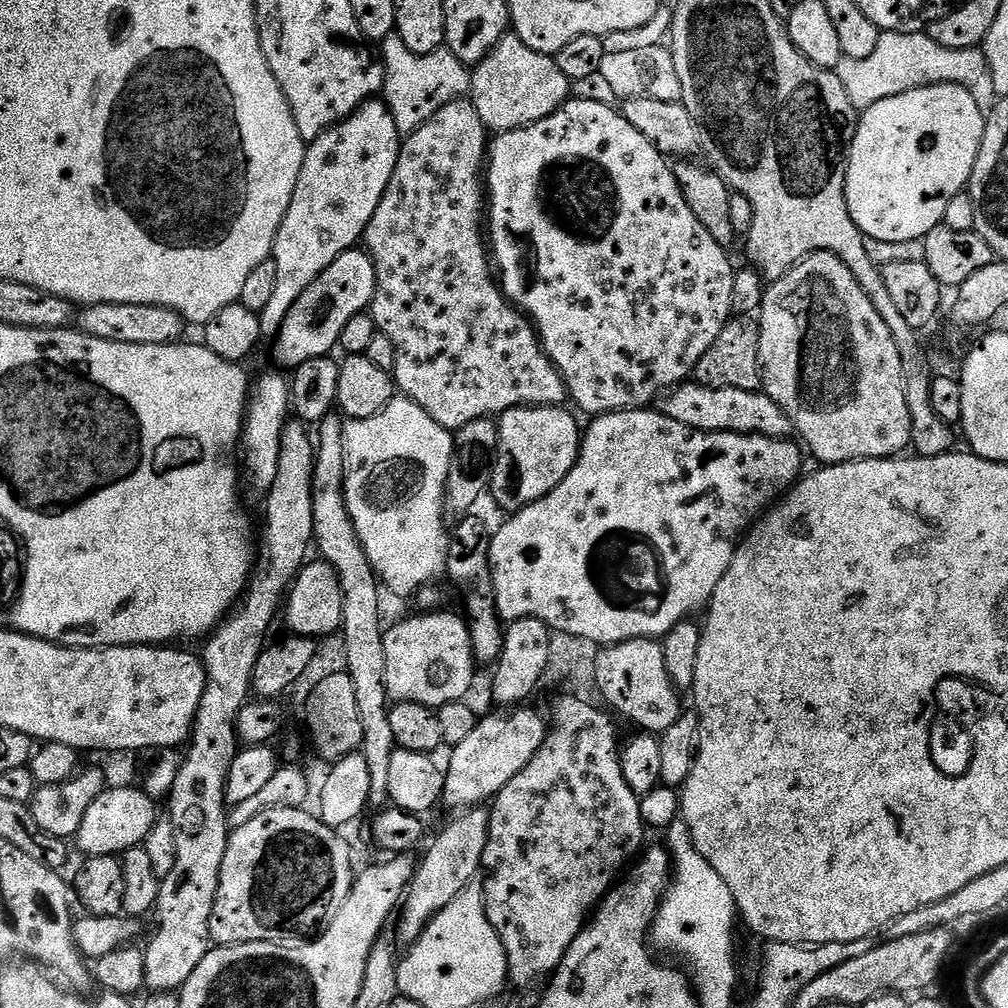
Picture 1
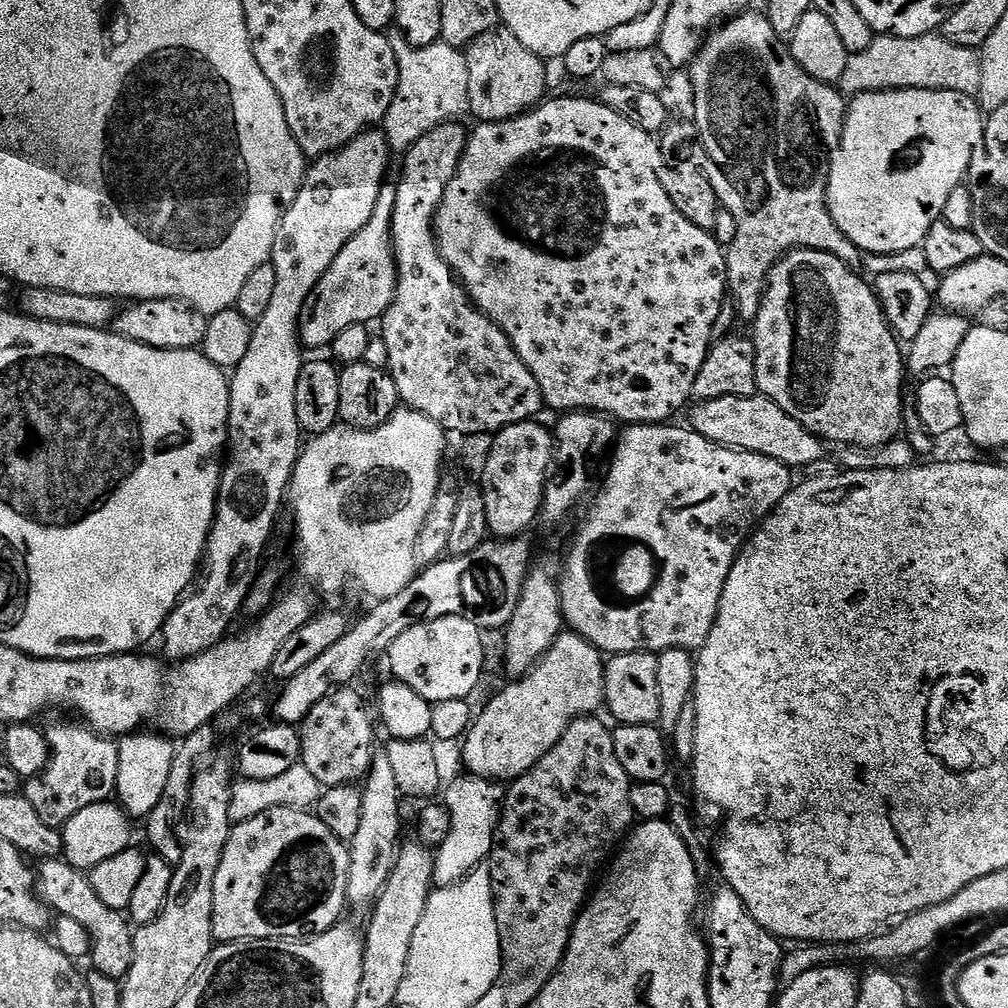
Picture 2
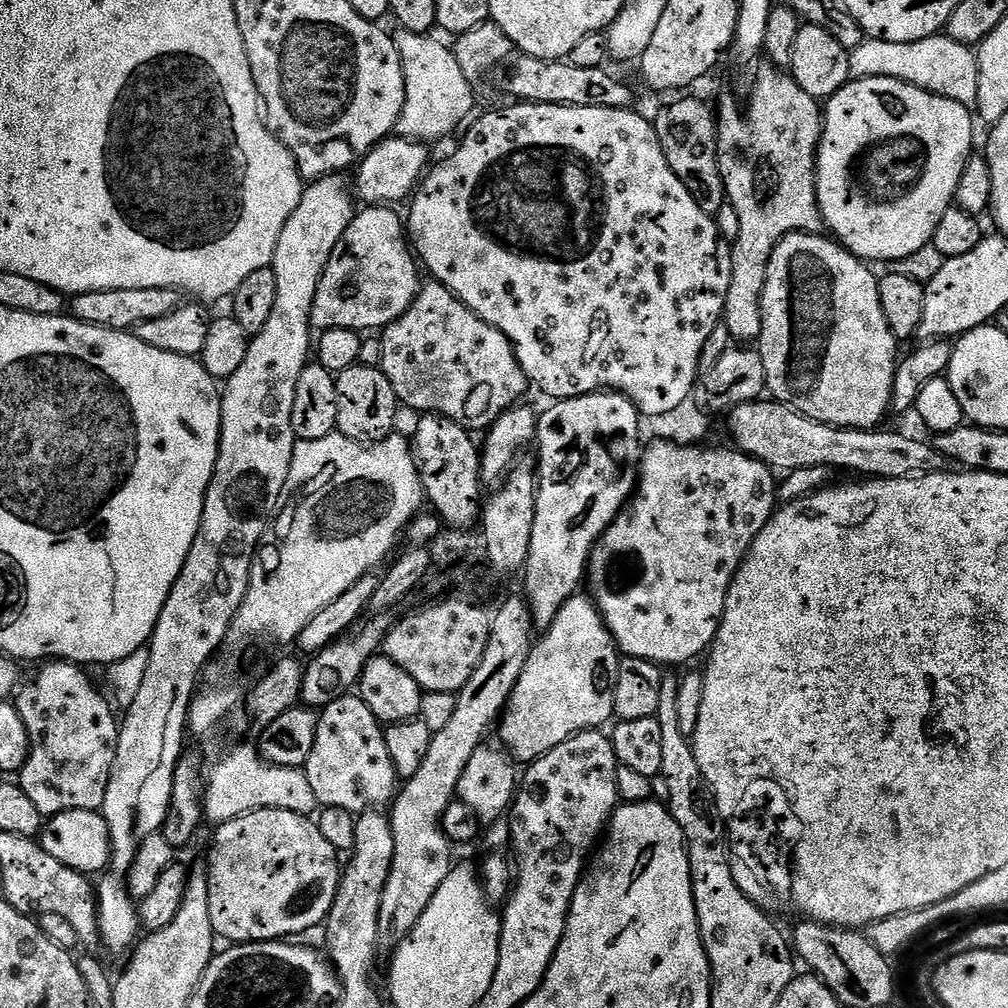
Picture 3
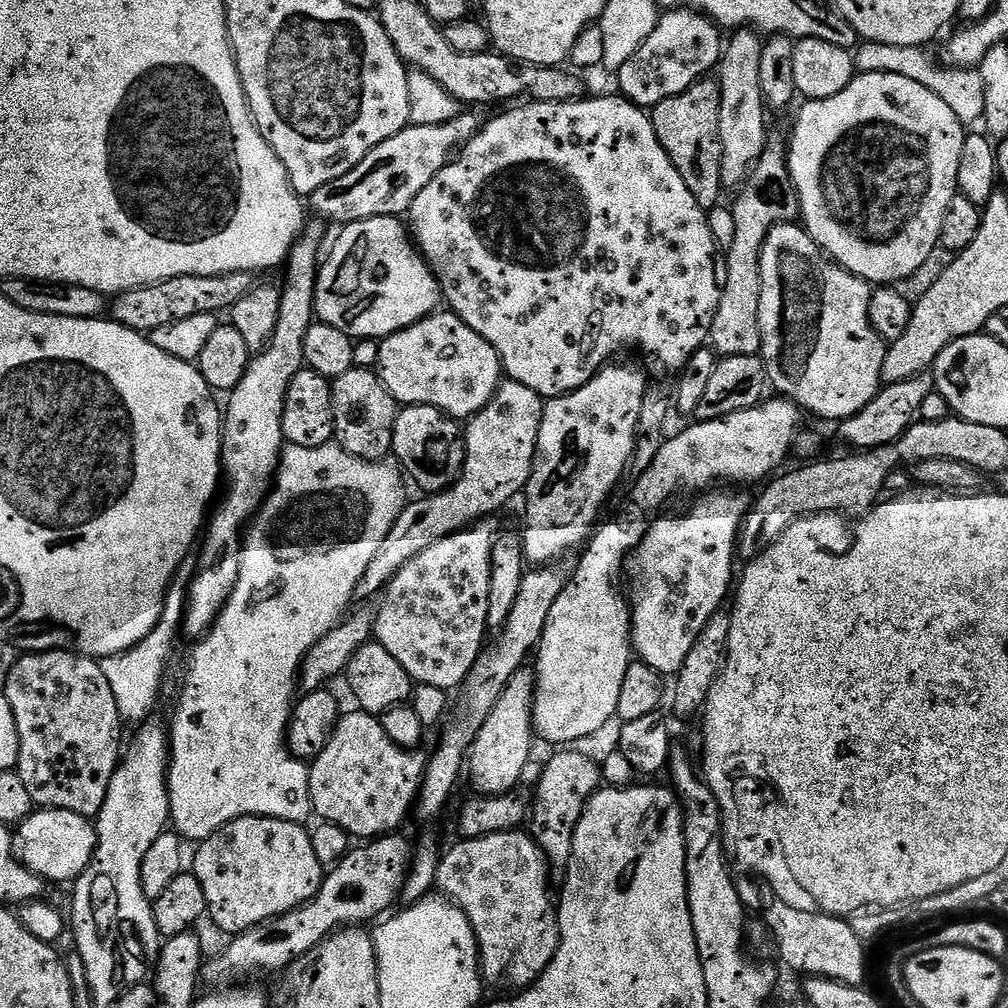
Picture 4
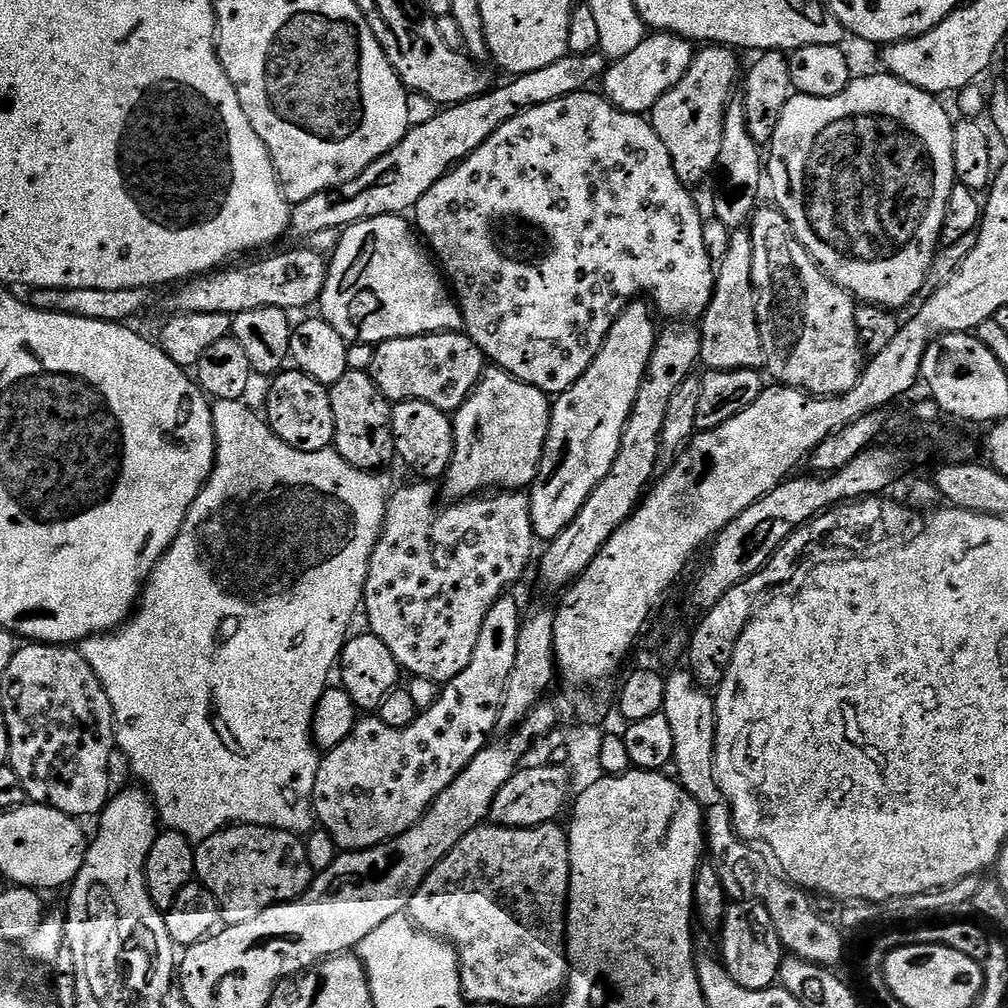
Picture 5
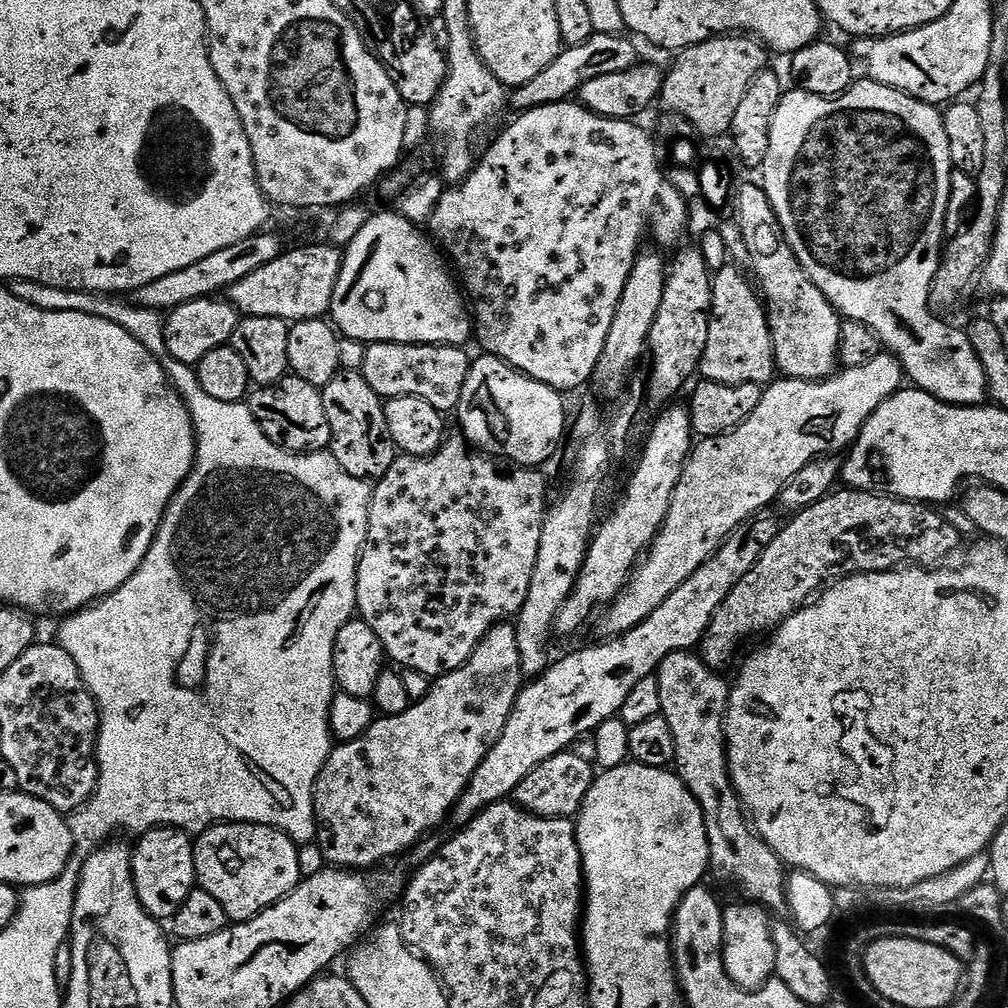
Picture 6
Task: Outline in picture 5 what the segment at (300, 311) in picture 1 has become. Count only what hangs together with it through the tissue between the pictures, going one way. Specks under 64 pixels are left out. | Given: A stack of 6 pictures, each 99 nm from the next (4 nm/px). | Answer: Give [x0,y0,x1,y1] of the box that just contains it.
[318,215,464,346]

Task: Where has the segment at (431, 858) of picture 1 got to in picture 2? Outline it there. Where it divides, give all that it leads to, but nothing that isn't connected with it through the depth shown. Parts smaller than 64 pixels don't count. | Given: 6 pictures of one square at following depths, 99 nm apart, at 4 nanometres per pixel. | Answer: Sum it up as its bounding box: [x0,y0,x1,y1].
[432,775,505,888]

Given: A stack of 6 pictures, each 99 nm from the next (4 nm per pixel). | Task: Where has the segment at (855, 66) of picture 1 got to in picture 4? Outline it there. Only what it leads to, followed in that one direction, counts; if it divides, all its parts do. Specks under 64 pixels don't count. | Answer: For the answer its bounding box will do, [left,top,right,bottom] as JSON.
[855,42,986,126]

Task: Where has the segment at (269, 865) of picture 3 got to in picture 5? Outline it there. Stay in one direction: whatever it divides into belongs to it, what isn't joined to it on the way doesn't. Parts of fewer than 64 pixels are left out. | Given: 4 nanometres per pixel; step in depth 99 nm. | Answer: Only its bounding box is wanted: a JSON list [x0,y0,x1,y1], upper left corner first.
[194,824,314,925]

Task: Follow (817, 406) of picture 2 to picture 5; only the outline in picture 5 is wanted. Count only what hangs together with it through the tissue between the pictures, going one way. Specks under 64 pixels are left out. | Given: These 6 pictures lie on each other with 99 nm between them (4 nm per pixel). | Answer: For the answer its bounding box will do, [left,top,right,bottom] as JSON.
[750,206,862,398]

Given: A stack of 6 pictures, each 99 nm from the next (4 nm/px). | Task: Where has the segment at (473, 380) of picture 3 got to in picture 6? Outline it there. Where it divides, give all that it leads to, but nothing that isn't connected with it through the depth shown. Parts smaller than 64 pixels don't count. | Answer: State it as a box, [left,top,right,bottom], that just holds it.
[359,344,470,414]

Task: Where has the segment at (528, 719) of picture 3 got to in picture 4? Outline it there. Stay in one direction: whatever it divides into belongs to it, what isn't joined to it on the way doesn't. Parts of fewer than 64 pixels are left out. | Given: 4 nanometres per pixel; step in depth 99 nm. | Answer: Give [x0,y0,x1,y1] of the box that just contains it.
[532,398,802,746]

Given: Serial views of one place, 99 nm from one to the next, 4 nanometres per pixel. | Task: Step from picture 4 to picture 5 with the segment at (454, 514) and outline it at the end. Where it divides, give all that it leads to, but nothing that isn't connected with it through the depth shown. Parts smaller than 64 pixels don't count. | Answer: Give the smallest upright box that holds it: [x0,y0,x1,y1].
[442,366,552,502]

